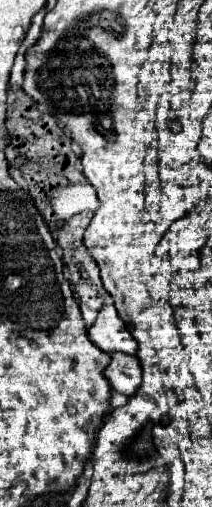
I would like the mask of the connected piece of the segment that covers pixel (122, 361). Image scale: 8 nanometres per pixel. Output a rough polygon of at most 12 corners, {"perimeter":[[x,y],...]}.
{"perimeter":[[112,354],[104,376],[130,396],[142,382],[136,356]]}

